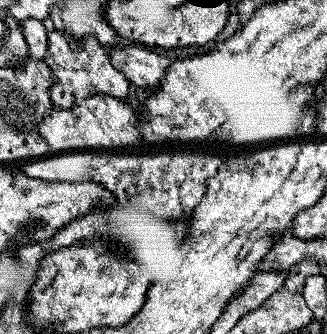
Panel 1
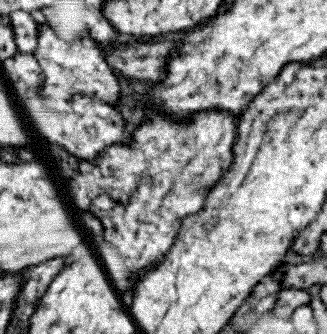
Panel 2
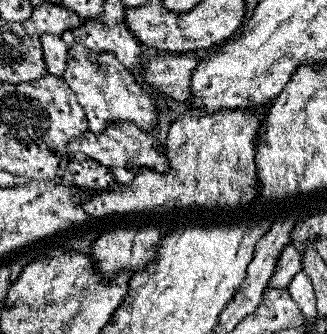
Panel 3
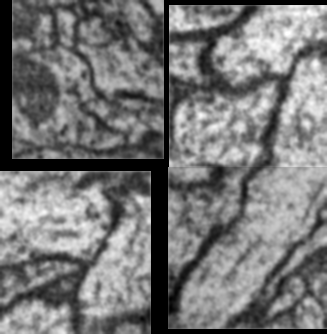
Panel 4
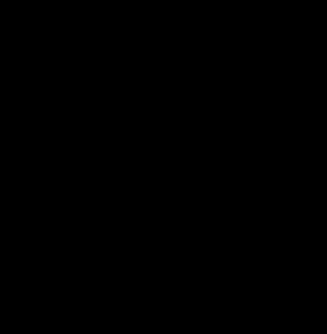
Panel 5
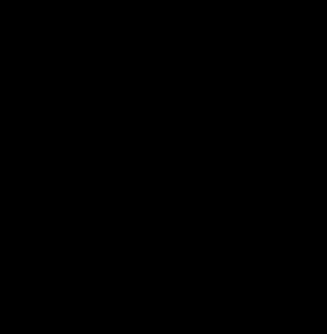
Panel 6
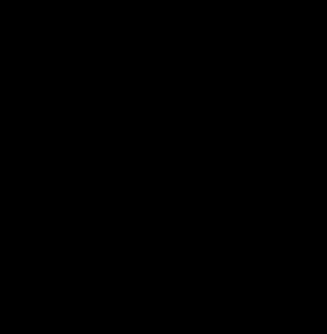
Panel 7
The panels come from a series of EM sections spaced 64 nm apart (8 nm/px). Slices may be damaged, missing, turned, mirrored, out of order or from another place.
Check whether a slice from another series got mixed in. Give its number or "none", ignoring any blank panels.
none

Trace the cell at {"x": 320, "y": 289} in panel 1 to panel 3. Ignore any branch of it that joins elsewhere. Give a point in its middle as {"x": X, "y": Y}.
{"x": 302, "y": 292}

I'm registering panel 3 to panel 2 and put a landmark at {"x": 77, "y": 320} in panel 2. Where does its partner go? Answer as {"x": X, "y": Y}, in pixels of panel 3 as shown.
{"x": 56, "y": 303}

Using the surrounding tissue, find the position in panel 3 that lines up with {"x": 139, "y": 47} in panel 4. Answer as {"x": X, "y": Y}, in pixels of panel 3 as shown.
{"x": 134, "y": 80}

